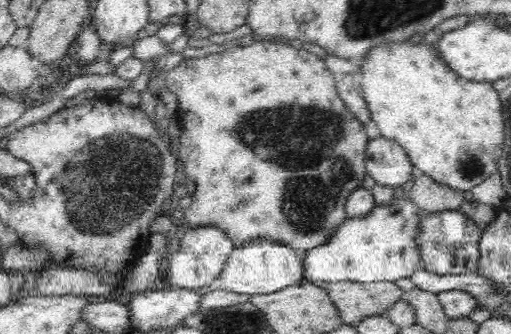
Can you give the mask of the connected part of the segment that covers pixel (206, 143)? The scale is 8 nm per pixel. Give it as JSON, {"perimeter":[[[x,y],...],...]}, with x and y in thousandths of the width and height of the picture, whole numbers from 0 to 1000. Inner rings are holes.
{"perimeter":[[[499,114],[499,123],[483,138],[448,135],[444,150],[431,162],[366,174],[327,219],[325,260],[348,287],[352,314],[344,344],[362,374],[350,410],[352,437],[342,458],[350,458],[362,536],[376,542],[386,557],[386,569],[376,587],[374,614],[362,626],[362,656],[378,686],[393,677],[417,677],[444,701],[458,743],[476,740],[491,722],[517,713],[575,743],[591,760],[644,728],[648,710],[656,710],[663,677],[681,656],[679,602],[683,602],[687,578],[710,563],[710,539],[720,521],[716,452],[720,428],[726,422],[710,383],[712,371],[691,335],[683,335],[671,299],[663,296],[659,263],[656,263],[658,231],[636,198],[632,174],[597,150],[595,141],[577,147],[566,129],[515,120],[515,114]],[[519,344],[538,344],[538,362],[515,362]]]}

